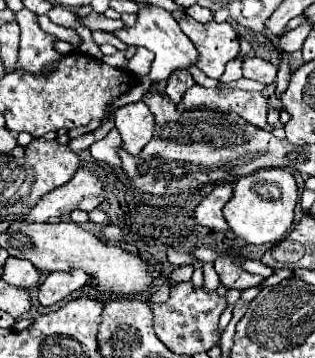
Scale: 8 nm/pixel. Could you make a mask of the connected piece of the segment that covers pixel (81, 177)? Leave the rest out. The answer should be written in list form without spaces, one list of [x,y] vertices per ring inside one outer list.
[[[81,167],[69,181],[69,185],[63,185],[61,189],[55,189],[53,193],[45,195],[25,215],[25,219],[27,223],[35,223],[35,221],[47,221],[51,217],[69,215],[75,209],[93,211],[103,201],[105,201],[105,191],[99,177],[91,169]]]

